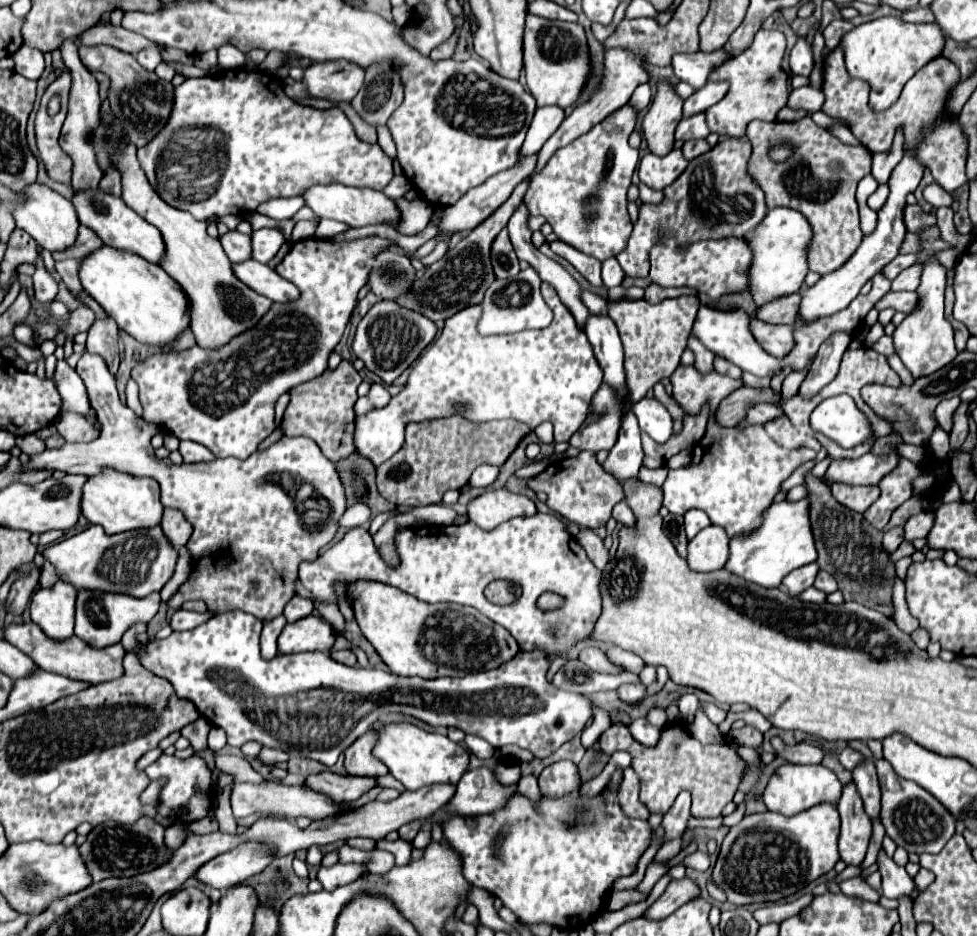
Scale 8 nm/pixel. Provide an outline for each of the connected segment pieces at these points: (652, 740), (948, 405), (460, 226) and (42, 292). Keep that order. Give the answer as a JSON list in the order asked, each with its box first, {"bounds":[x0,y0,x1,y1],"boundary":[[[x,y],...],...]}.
[{"bounds":[629,718,661,746],"boundary":[[[637,718],[629,726],[629,730],[631,730],[633,738],[637,742],[641,742],[643,746],[655,746],[659,742],[659,736],[661,736],[661,728],[649,724],[649,720],[645,720],[645,718]]]},{"bounds":[935,398,959,434],"boundary":[[[949,398],[945,402],[941,402],[935,410],[935,418],[939,422],[939,426],[949,434],[951,428],[953,428],[953,412],[957,410],[959,406],[959,398]]]},{"bounds":[437,154,537,234],"boundary":[[[537,154],[533,156],[525,156],[525,158],[519,158],[517,164],[509,170],[503,170],[499,174],[495,174],[493,178],[489,178],[485,184],[469,190],[467,194],[463,194],[453,206],[445,206],[441,208],[441,218],[439,218],[439,224],[437,224],[437,230],[439,232],[449,232],[449,234],[459,234],[459,232],[471,232],[473,228],[477,228],[483,220],[487,220],[513,192],[513,188],[523,182],[527,176],[533,174],[537,166]]]},{"bounds":[33,258,57,302],"boundary":[[[41,258],[37,264],[37,272],[33,276],[33,288],[35,288],[35,298],[39,302],[51,302],[57,296],[57,282],[45,272]]]}]

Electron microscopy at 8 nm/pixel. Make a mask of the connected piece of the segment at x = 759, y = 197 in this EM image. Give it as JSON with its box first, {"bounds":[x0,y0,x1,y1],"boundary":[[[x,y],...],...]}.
{"bounds":[617,138,767,278],"boundary":[[[727,138],[709,154],[691,160],[687,170],[671,186],[663,188],[663,200],[659,204],[641,204],[629,244],[621,254],[617,254],[625,274],[647,278],[649,252],[661,240],[687,248],[699,240],[743,238],[753,230],[753,226],[765,218],[767,206],[761,190],[753,186],[749,176],[745,176],[750,156],[751,144],[745,138]]]}

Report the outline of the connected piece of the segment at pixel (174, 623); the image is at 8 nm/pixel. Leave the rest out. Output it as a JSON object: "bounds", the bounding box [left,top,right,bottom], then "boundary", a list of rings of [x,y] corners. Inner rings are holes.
{"bounds":[171,610,213,630],"boundary":[[[177,610],[175,614],[173,614],[173,618],[171,618],[171,628],[173,630],[193,630],[193,628],[197,628],[199,624],[203,624],[203,622],[207,622],[209,618],[213,616],[213,612],[211,610],[205,610],[203,614],[201,612],[191,612],[191,610]]]}

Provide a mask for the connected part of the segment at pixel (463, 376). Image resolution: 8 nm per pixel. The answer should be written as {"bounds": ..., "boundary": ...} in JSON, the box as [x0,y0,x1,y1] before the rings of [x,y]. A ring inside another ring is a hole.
{"bounds":[355,282,603,466],"boundary":[[[543,282],[543,284],[541,284],[541,294],[543,294],[545,302],[549,304],[549,308],[555,310],[555,312],[553,312],[553,322],[551,322],[547,328],[543,328],[543,330],[525,330],[525,332],[517,332],[517,334],[481,336],[479,330],[477,330],[477,322],[479,322],[479,318],[481,318],[481,306],[467,306],[465,310],[461,310],[461,312],[457,312],[455,316],[451,316],[451,318],[445,322],[443,332],[441,332],[441,334],[439,334],[439,336],[437,336],[437,338],[435,338],[435,340],[421,352],[420,356],[415,361],[413,370],[411,370],[411,374],[409,374],[407,384],[403,386],[403,390],[401,390],[399,394],[395,394],[395,396],[389,400],[387,406],[357,416],[357,434],[355,434],[357,450],[359,450],[361,454],[365,454],[375,466],[379,466],[381,462],[389,460],[389,458],[403,446],[403,440],[405,440],[405,426],[407,426],[407,424],[411,424],[411,422],[427,422],[427,420],[437,420],[437,418],[449,418],[449,416],[455,416],[455,414],[461,414],[461,416],[463,416],[465,420],[469,420],[469,422],[491,422],[491,420],[513,418],[513,420],[519,420],[519,422],[529,424],[531,428],[537,428],[541,422],[551,422],[551,424],[555,426],[555,442],[569,440],[569,438],[575,434],[575,430],[581,428],[581,424],[585,422],[585,418],[591,414],[591,400],[593,400],[595,392],[599,390],[599,386],[601,386],[601,382],[603,382],[603,370],[601,370],[597,358],[593,356],[593,348],[591,348],[591,344],[587,342],[585,332],[583,332],[581,328],[577,328],[577,322],[575,322],[573,314],[571,314],[569,308],[559,300],[555,288],[553,288],[551,284],[547,284],[547,282]],[[459,404],[465,406],[463,412],[457,410]]]}

